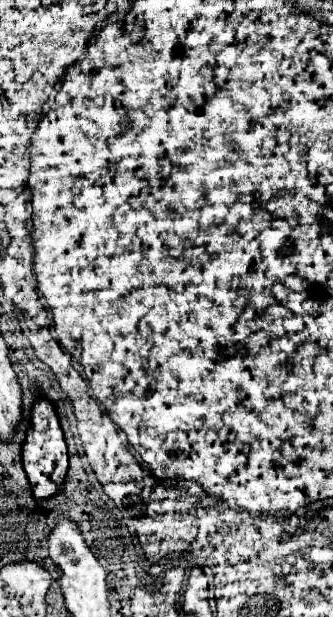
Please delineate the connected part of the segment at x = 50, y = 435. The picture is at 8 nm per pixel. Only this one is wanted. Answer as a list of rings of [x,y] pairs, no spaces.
[[[38,398],[32,408],[30,430],[26,434],[22,458],[24,458],[24,470],[32,484],[32,494],[36,498],[36,502],[48,500],[64,488],[64,478],[68,472],[68,450],[66,450],[66,442],[64,442],[64,434],[62,434],[60,422],[58,422],[56,408],[46,398]]]

